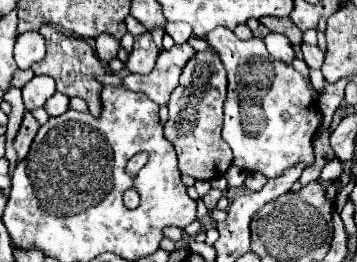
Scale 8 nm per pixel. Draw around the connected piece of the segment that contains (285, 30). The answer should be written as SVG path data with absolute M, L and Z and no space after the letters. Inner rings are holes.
M260 17L258 21L270 31L286 35L292 45L302 43L302 31L296 29L296 25L292 25L292 21L288 17Z

